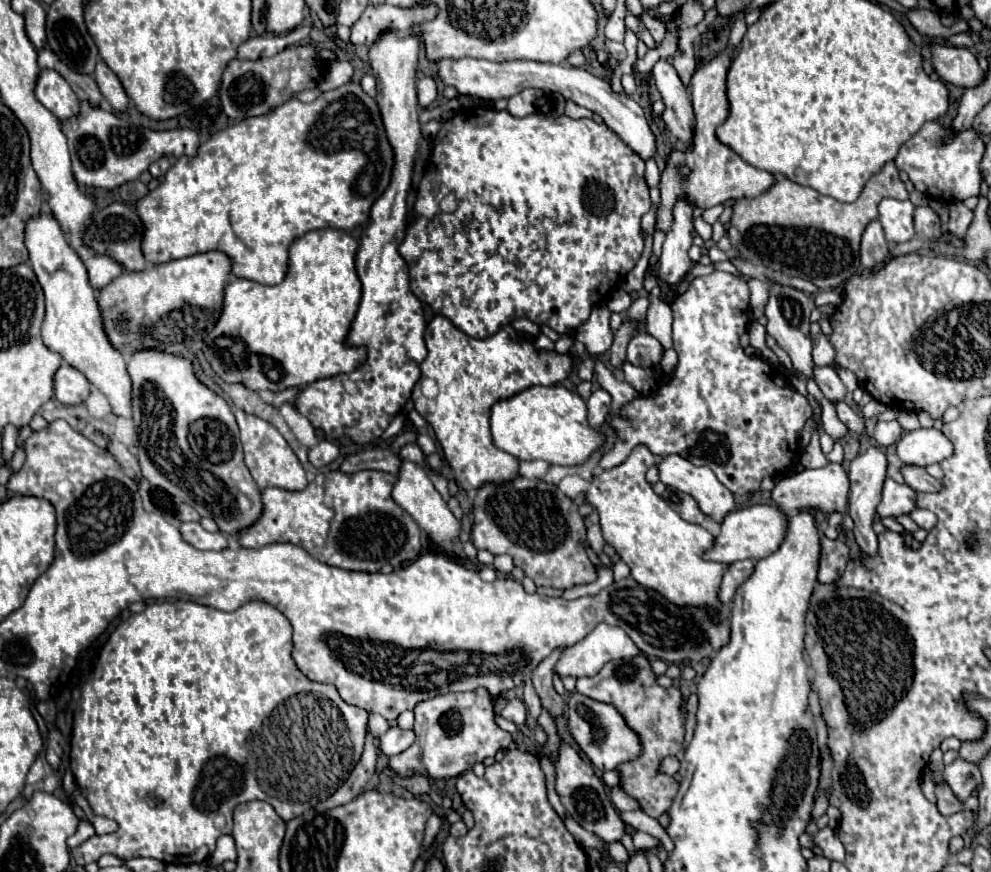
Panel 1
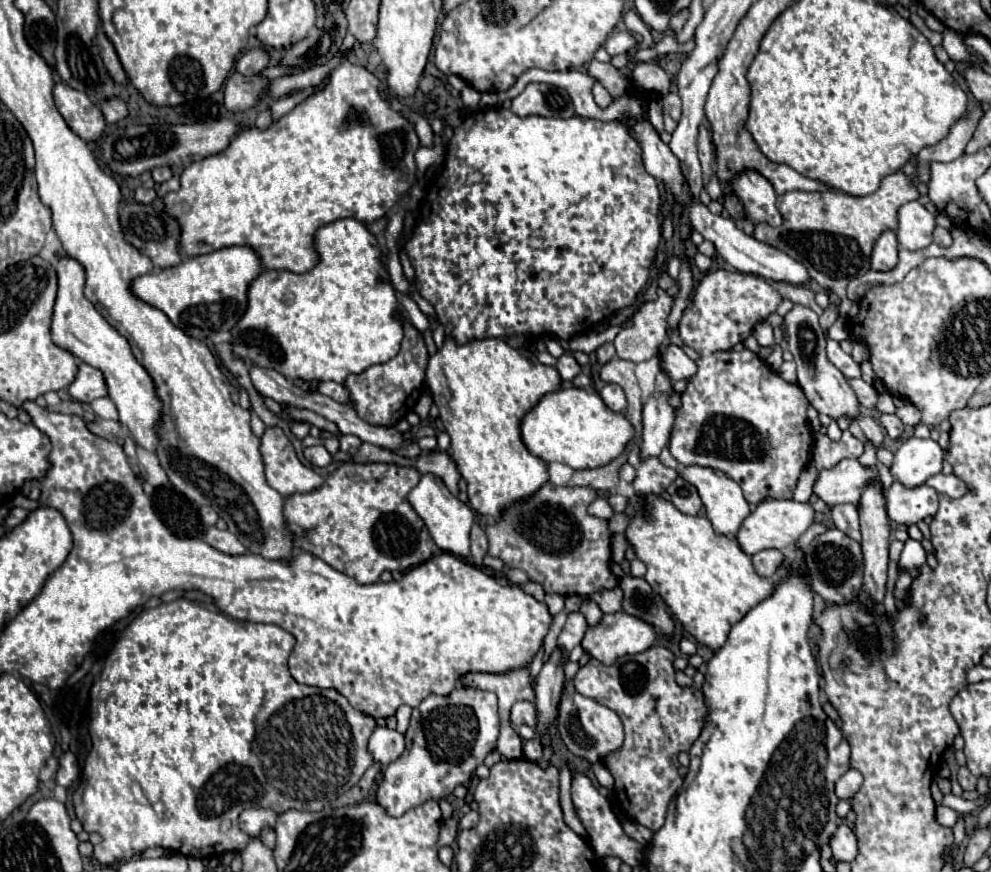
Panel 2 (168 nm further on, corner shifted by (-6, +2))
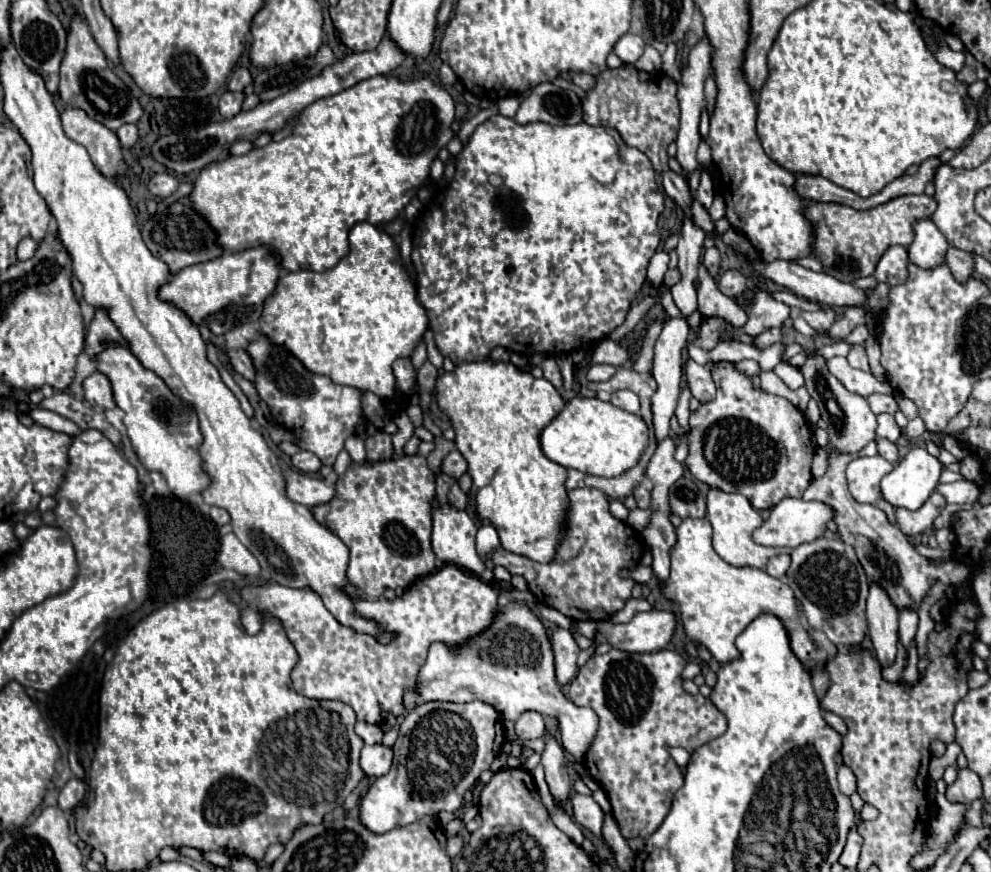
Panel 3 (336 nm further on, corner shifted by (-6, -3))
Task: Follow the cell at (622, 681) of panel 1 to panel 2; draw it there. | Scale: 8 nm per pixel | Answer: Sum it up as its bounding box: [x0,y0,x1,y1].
[574,647,708,831]

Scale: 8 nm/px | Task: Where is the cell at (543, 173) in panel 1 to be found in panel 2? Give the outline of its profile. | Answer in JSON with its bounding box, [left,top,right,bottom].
[406,109,660,345]

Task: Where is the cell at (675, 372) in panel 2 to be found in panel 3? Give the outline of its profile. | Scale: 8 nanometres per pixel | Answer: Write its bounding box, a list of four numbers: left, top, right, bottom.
[686,360,716,404]

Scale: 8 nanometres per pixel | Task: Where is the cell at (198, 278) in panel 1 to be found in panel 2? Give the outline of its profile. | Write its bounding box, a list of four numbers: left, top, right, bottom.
[130,247,260,341]

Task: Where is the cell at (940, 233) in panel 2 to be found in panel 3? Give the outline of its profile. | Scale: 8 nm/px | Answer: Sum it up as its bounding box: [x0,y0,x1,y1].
[946,248,974,282]

